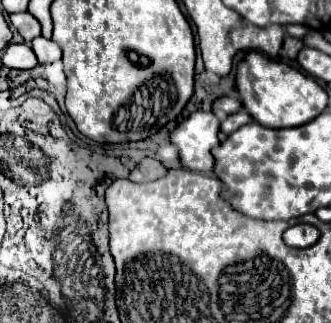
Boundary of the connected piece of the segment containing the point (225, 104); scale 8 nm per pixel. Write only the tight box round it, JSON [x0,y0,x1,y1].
[213,97,243,115]

